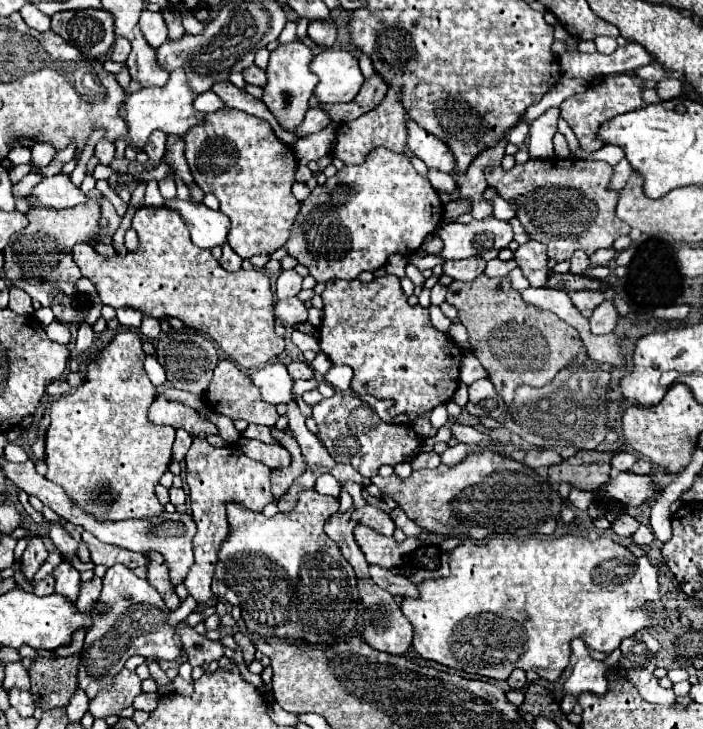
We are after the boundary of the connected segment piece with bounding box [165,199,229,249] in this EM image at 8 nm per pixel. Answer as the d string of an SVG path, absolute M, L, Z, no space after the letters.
M183 199L165 201L165 207L177 211L185 219L191 231L191 239L197 247L213 249L217 245L221 247L223 243L227 243L229 219L221 211L211 211L203 203L193 205Z

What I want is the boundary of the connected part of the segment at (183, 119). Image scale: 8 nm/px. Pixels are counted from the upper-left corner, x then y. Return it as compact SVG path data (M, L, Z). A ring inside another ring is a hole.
M171 71L171 77L165 87L145 87L139 93L133 93L125 99L125 119L129 127L129 143L135 147L143 147L149 139L149 135L159 129L167 135L185 135L189 127L195 127L197 123L205 123L205 117L201 111L193 107L197 93L189 89L189 81L185 79L185 71Z

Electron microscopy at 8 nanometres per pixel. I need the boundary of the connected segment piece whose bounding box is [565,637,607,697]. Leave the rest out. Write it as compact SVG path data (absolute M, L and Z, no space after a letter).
M579 637L571 641L571 649L579 657L579 661L573 667L571 677L565 681L565 693L571 693L575 697L583 691L593 691L595 695L605 695L605 691L607 691L605 663L591 659L585 641Z

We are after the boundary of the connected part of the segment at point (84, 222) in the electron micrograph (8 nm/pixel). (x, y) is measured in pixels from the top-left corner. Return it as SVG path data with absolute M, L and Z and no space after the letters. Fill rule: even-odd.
M89 201L85 205L77 205L69 209L33 205L27 211L29 225L25 227L23 235L13 235L13 239L9 239L9 247L5 247L3 251L7 279L9 281L25 279L25 281L47 281L47 283L61 283L61 281L75 283L81 277L81 271L71 259L71 249L77 243L89 241L91 235L98 235L102 243L112 243L112 236L101 234L100 217L101 209L97 201Z

